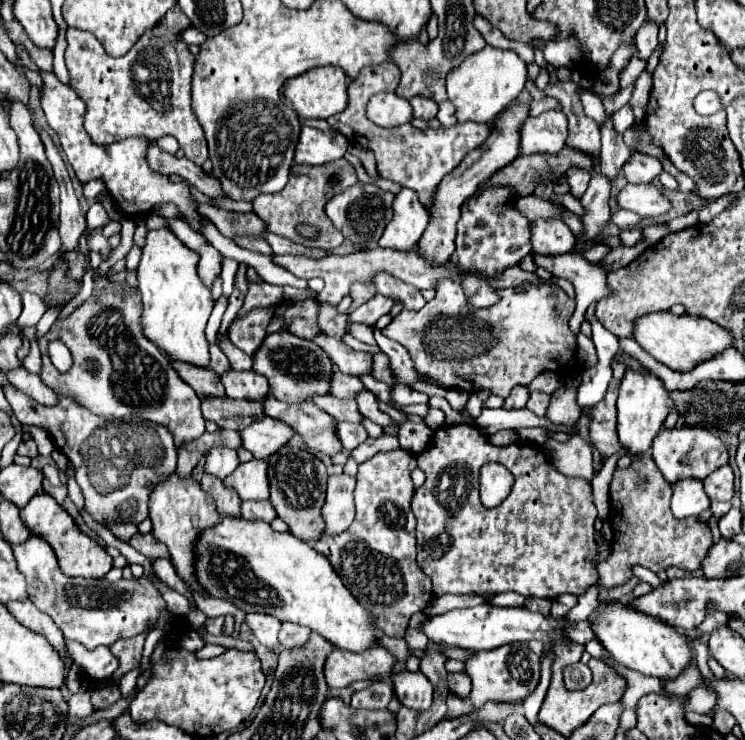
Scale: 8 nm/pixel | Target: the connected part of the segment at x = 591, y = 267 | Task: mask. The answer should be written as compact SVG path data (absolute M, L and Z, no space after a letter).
M532 253L538 267L548 269L552 275L568 279L576 289L576 311L570 319L572 333L578 335L582 317L592 303L598 303L612 295L612 287L608 285L608 269L600 263L590 263L578 253L564 253L556 257L542 257Z

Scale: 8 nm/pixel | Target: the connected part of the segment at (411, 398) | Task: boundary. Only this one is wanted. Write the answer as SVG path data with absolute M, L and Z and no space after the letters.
M394 385L392 387L392 399L398 407L406 407L406 405L412 405L412 403L426 403L428 397L426 397L426 393L414 391L408 385Z

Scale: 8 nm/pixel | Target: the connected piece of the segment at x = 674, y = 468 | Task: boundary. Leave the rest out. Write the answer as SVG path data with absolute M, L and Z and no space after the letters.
M686 427L662 429L652 443L652 457L670 485L690 477L706 479L712 471L728 463L728 451L714 433L710 433L708 429L686 429Z

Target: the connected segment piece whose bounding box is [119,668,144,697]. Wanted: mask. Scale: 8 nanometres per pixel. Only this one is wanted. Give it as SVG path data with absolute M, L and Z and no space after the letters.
M136 668L121 678L119 689L121 691L122 697L128 696L133 691L136 685L136 680L143 671L144 670L142 668Z

